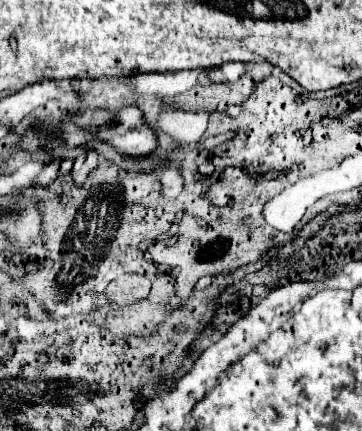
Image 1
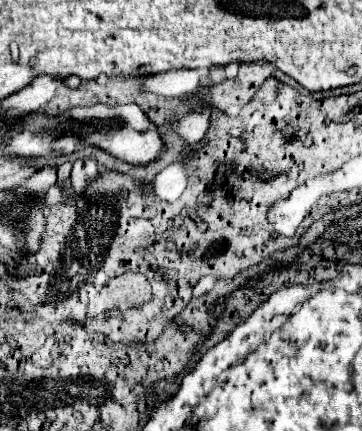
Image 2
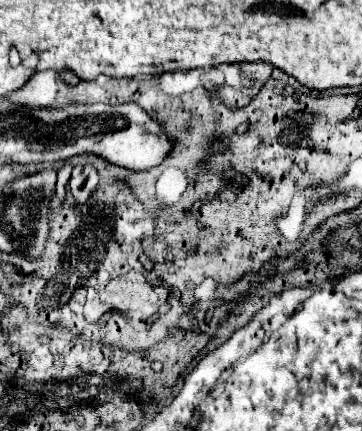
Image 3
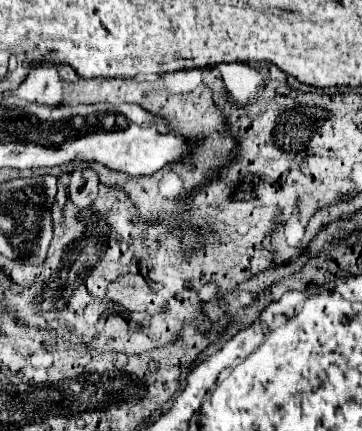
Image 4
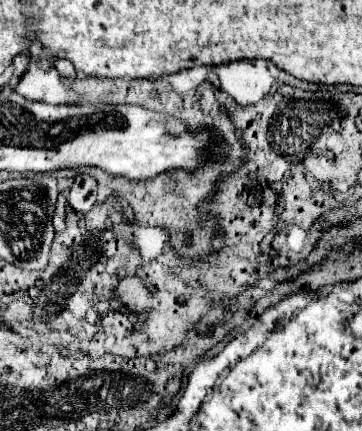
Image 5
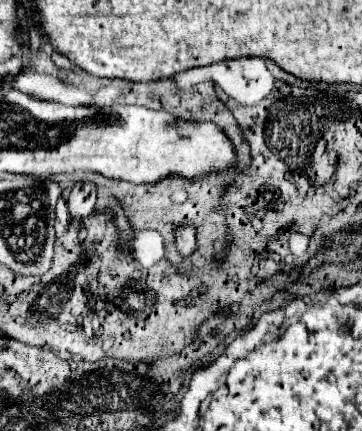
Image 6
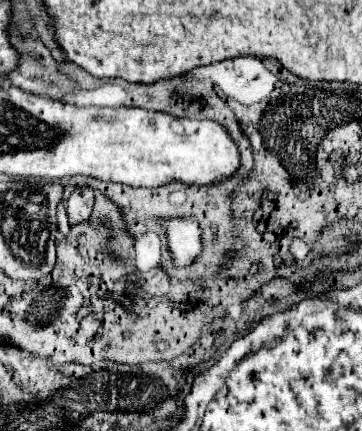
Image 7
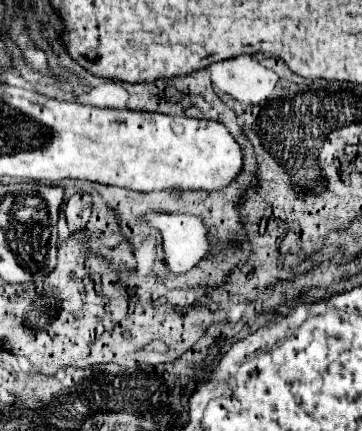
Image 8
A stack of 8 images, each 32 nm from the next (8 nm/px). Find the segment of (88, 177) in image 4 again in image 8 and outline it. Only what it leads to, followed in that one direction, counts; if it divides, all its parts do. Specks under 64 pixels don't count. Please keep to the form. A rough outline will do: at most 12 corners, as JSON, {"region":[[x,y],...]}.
{"region":[[76,192],[64,212],[72,232],[88,224],[92,196]]}

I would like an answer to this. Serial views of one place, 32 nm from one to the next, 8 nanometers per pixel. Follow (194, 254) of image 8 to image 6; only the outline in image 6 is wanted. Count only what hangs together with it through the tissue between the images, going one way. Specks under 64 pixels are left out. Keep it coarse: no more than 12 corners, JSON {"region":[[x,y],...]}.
{"region":[[176,228],[176,248],[182,256],[196,250],[196,228]]}

